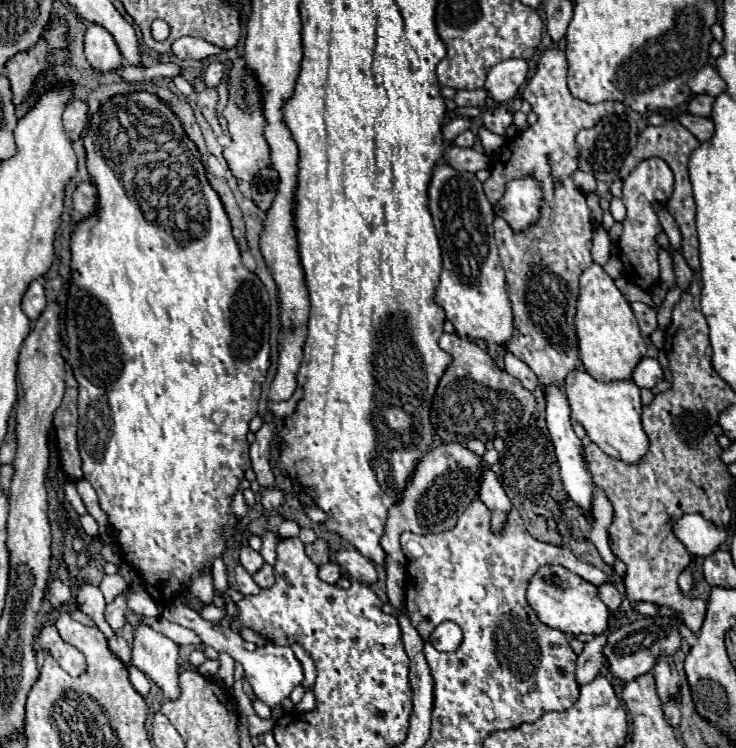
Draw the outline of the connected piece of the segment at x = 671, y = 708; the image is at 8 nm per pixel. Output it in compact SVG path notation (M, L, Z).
M674 700L666 702L666 704L664 704L664 716L666 716L666 720L670 722L670 726L676 730L678 724L680 724L680 704L676 704Z

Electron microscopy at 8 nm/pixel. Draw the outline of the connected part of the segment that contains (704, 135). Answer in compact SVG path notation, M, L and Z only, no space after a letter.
M682 114L682 116L678 116L678 122L684 128L688 128L700 142L706 142L714 134L714 124L710 118L702 118L702 116L694 116L694 114Z

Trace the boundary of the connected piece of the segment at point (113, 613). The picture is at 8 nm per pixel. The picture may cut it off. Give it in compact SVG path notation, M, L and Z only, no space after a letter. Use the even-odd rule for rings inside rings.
M120 594L112 604L106 604L106 610L104 610L104 618L106 622L112 626L112 630L122 630L122 626L126 624L124 620L124 614L128 612L126 608L126 596Z

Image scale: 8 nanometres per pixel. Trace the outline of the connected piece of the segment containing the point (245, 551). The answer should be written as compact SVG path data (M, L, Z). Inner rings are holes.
M244 546L240 550L240 562L242 562L242 566L246 568L248 574L254 574L254 572L258 572L262 568L264 558L260 556L260 552L254 552L250 546Z

